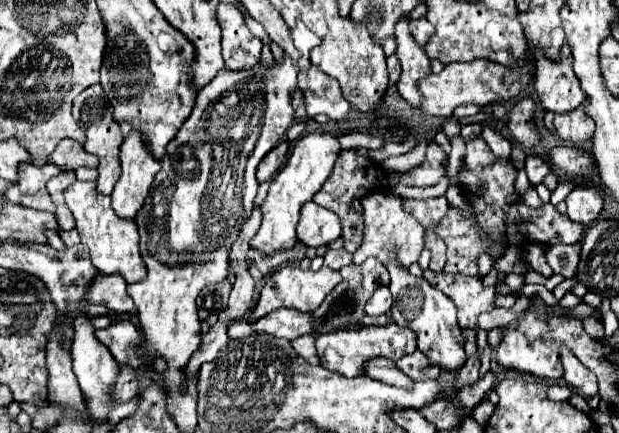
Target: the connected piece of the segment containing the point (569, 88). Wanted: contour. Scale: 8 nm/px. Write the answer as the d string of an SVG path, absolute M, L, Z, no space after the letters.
M569 45L561 47L559 63L545 57L539 57L537 61L535 95L541 109L551 113L567 113L577 109L585 101L585 93L579 87L579 79L575 79Z

